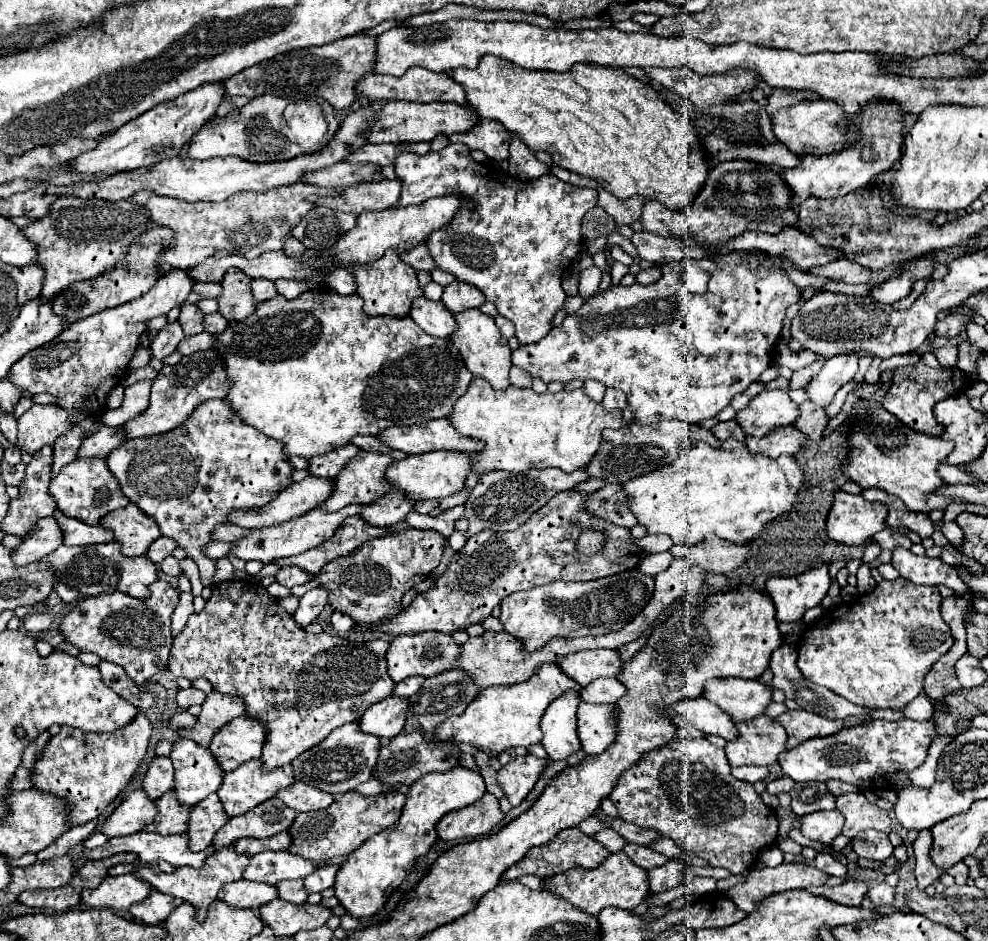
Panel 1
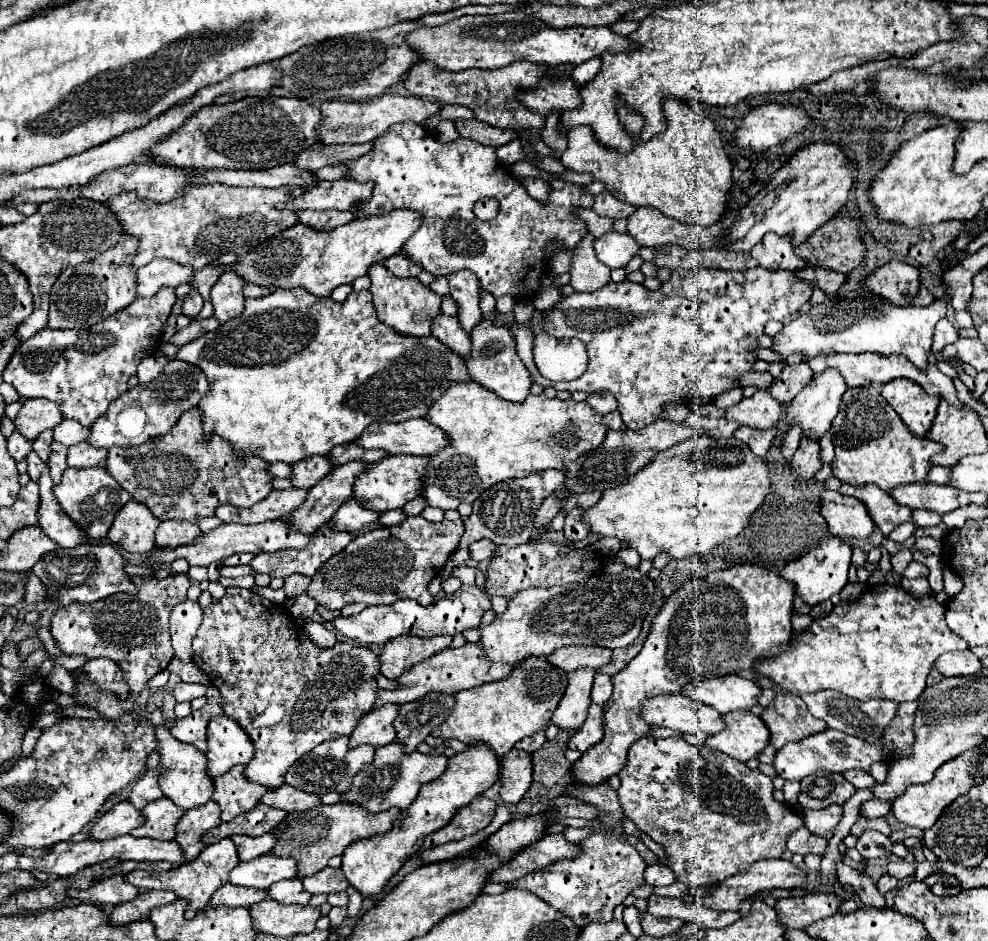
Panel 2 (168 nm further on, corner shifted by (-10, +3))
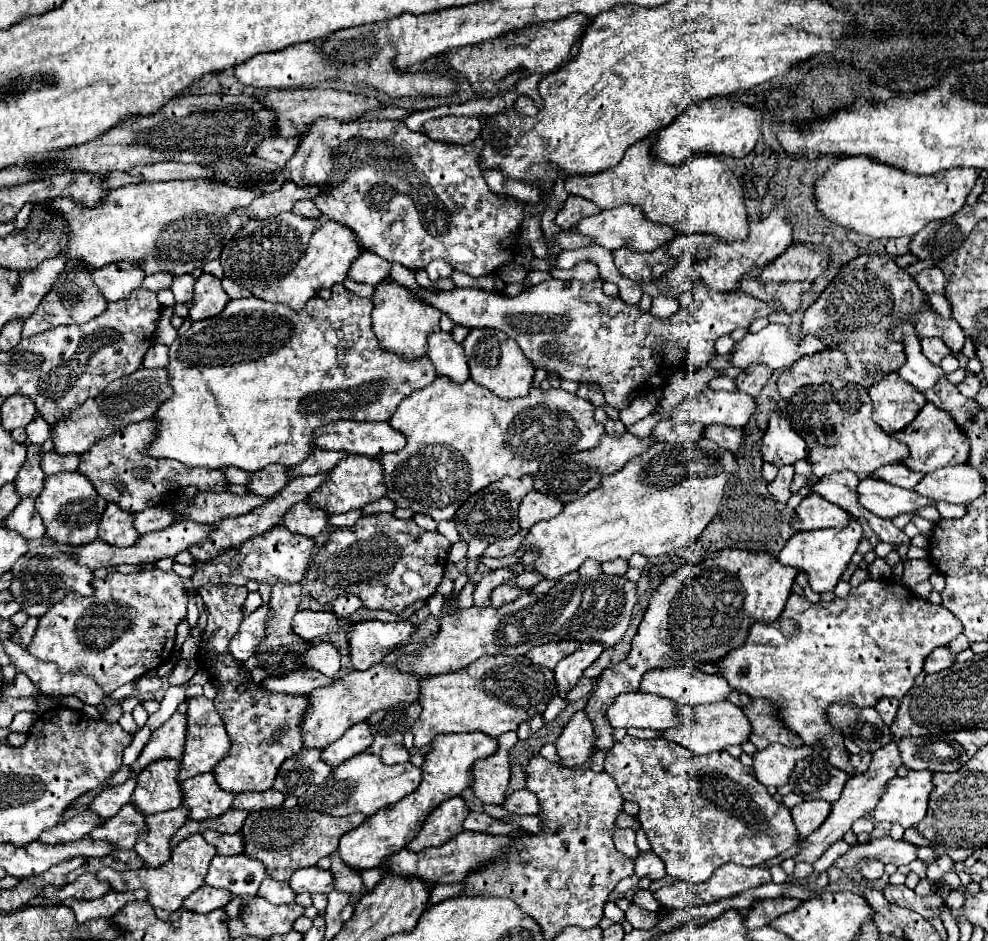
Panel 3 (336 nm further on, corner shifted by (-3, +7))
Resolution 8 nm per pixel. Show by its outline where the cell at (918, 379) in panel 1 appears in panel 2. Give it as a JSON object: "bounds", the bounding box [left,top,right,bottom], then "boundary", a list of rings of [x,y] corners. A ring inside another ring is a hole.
{"bounds":[882,378,940,438],"boundary":[[[906,378],[890,380],[888,384],[884,384],[882,396],[904,420],[912,434],[920,438],[926,436],[940,404],[938,396],[928,396],[916,382]]]}

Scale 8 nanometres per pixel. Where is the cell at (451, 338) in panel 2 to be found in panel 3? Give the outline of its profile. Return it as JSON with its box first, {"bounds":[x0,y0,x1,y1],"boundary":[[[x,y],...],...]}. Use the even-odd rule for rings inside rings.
{"bounds":[429,332,469,382],"boundary":[[[433,332],[429,334],[429,358],[433,360],[437,372],[441,376],[449,376],[455,382],[463,382],[469,378],[467,360],[463,354],[463,346],[453,340],[449,332]]]}

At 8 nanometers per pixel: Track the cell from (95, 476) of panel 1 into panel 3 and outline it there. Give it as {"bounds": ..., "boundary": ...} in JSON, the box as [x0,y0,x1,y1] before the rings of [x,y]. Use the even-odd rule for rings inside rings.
{"bounds":[35,472,107,546],"boundary":[[[59,472],[59,474],[47,476],[45,488],[35,500],[35,506],[43,518],[49,538],[57,542],[67,542],[73,546],[83,546],[97,538],[99,522],[105,512],[107,500],[99,496],[95,486],[81,472]]]}

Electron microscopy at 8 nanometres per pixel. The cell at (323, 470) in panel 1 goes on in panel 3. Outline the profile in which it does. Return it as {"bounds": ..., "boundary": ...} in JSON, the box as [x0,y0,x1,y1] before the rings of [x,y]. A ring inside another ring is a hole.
{"bounds":[247,464,291,498],"boundary":[[[273,464],[273,466],[261,468],[253,474],[247,488],[253,494],[261,494],[261,496],[269,496],[269,498],[277,496],[291,482],[289,470],[291,468],[287,468],[283,464]]]}

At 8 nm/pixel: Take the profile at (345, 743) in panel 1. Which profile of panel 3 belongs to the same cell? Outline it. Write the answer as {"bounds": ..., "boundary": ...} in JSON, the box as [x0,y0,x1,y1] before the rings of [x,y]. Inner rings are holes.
{"bounds":[273,748,335,796],"boundary":[[[303,748],[301,752],[285,760],[273,788],[283,794],[303,796],[309,786],[319,786],[329,780],[335,768],[321,758],[321,752],[321,748]]]}

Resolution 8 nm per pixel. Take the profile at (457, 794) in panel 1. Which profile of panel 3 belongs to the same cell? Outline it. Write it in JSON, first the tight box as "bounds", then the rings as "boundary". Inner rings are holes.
{"bounds":[339,732,497,872],"boundary":[[[471,732],[471,734],[441,734],[437,740],[433,740],[433,748],[425,756],[423,764],[423,782],[415,792],[399,800],[397,804],[391,804],[389,808],[381,808],[381,812],[375,812],[369,816],[361,826],[347,832],[339,842],[339,856],[341,860],[361,872],[369,868],[377,868],[383,862],[387,862],[389,856],[403,850],[421,830],[427,816],[443,802],[453,796],[459,796],[465,788],[473,782],[473,766],[477,760],[491,756],[497,752],[497,740],[485,736],[483,732]]]}

